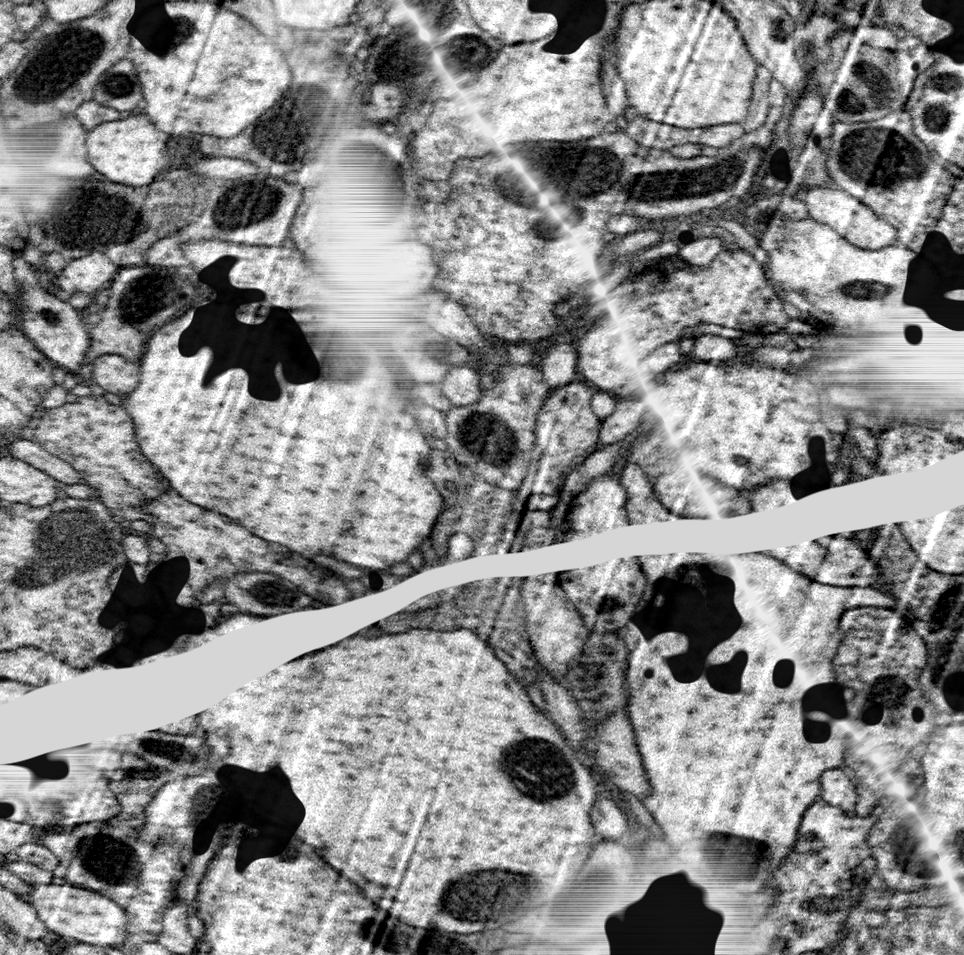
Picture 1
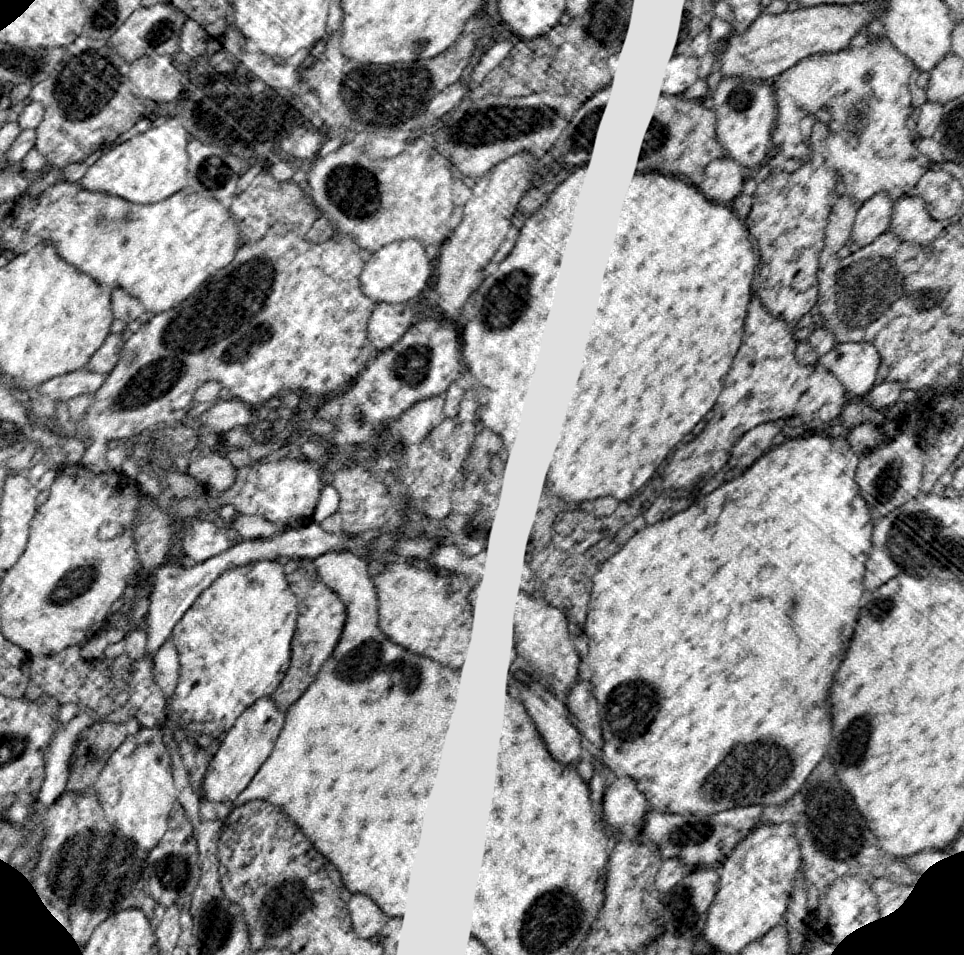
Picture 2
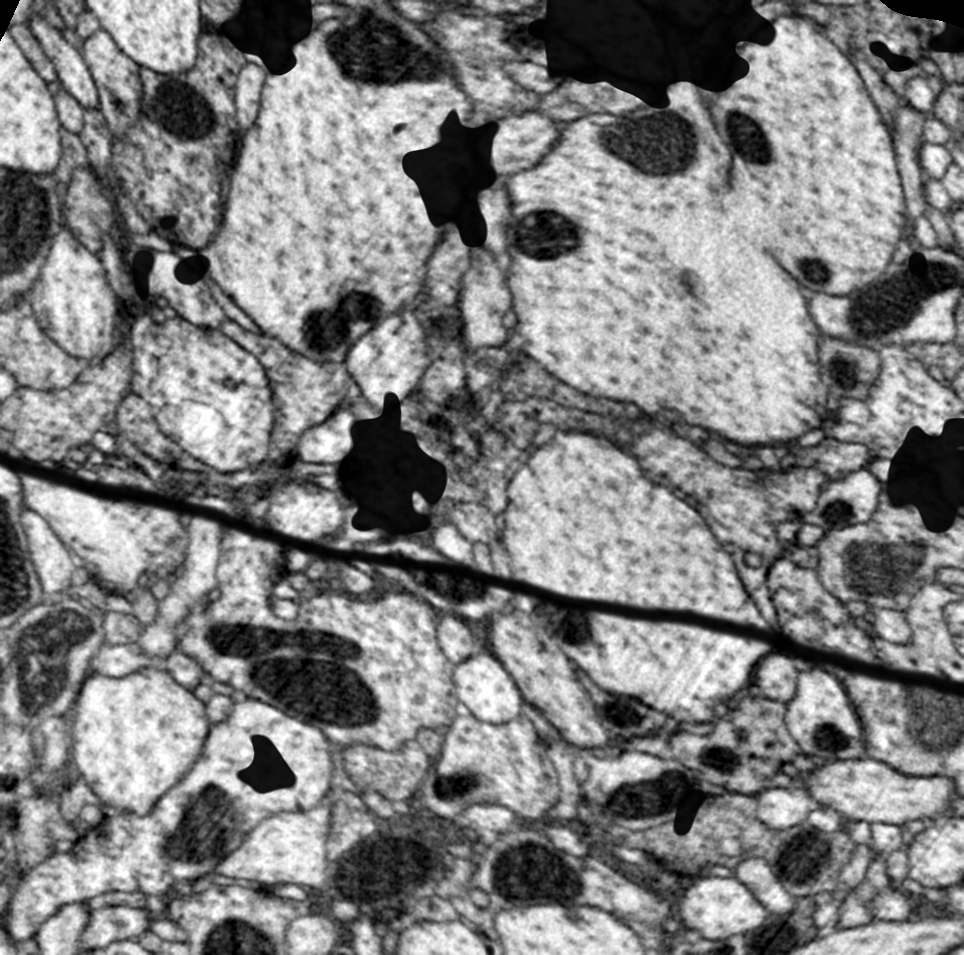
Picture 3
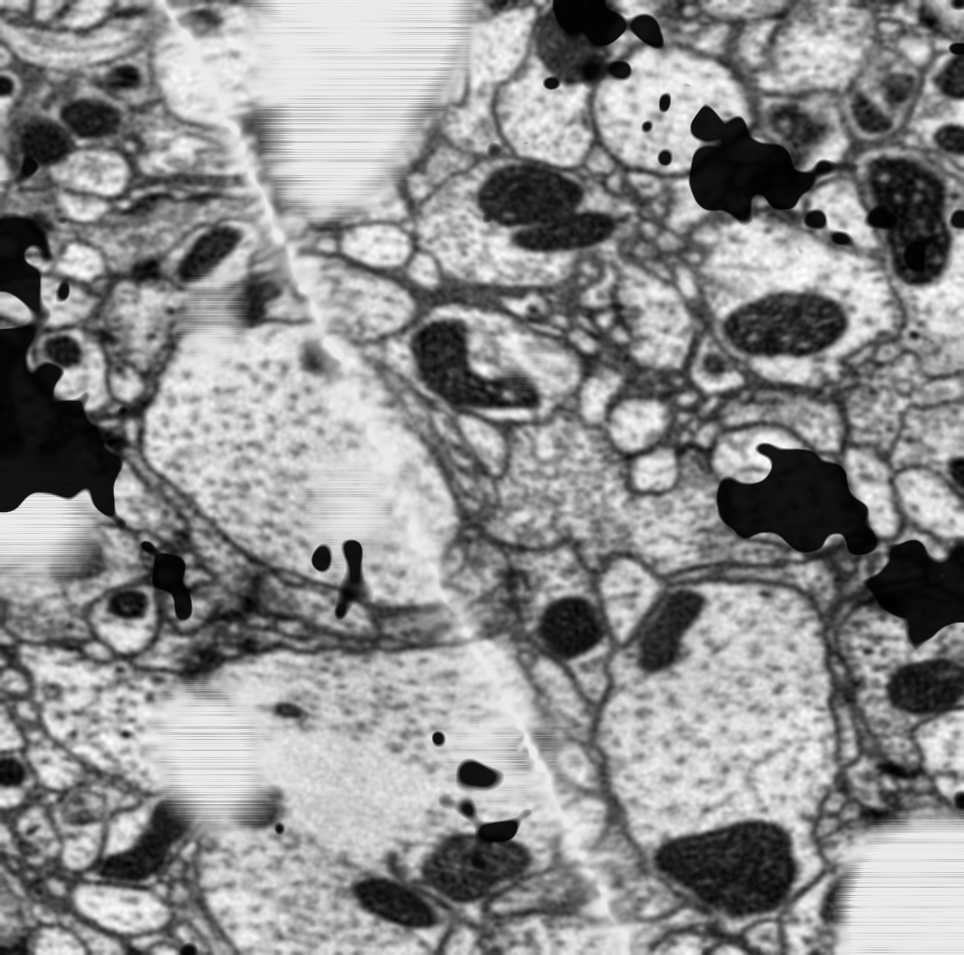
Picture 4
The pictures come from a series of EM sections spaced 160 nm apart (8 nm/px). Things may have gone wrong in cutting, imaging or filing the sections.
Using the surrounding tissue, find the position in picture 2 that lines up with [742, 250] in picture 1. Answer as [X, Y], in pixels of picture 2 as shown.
[118, 492]

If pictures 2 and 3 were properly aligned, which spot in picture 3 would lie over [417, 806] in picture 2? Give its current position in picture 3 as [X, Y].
[326, 186]

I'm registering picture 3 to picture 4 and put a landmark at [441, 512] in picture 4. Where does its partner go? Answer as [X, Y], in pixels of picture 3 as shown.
[520, 487]

